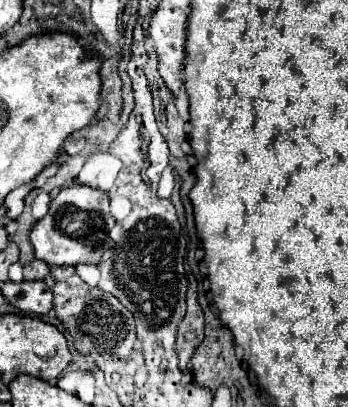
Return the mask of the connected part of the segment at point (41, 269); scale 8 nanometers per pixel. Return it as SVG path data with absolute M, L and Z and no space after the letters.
M34 260L32 264L24 266L24 276L26 280L44 280L50 274L50 266L46 262Z

